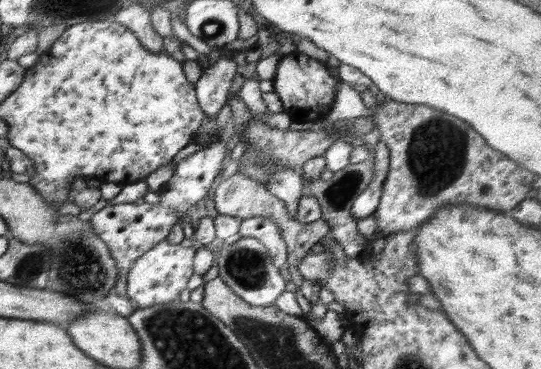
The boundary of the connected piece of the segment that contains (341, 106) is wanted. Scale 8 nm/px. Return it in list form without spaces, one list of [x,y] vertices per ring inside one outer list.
[[[340,80],[338,82],[338,90],[336,90],[336,98],[334,98],[331,109],[324,116],[324,119],[330,121],[330,123],[336,123],[336,121],[344,121],[353,117],[366,116],[373,116],[372,122],[375,127],[375,113],[369,111],[366,105],[364,105],[359,92],[353,88],[353,84],[348,84]]]

